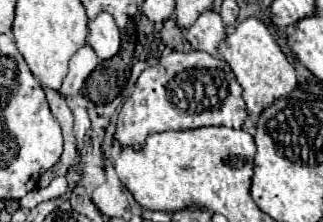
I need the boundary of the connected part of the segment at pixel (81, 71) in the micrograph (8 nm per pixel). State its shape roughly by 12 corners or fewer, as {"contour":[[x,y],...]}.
{"contour":[[85,43],[69,61],[59,89],[73,97],[85,85],[99,57]]}

